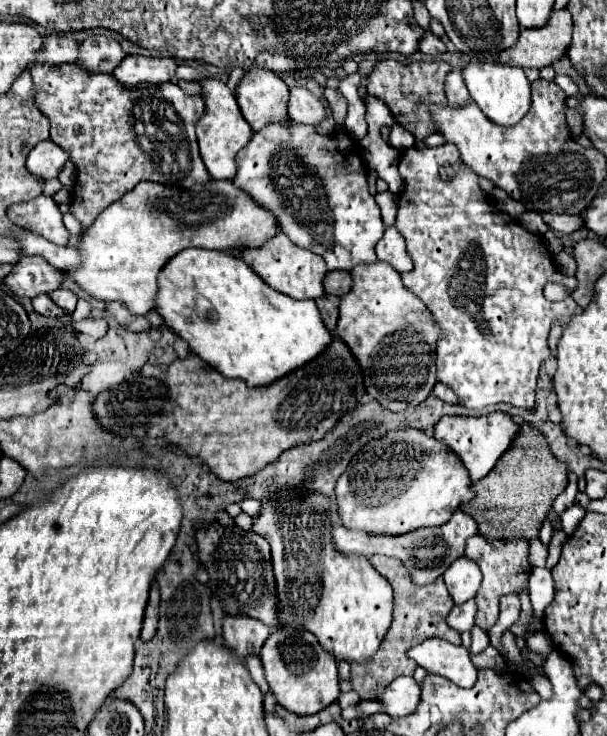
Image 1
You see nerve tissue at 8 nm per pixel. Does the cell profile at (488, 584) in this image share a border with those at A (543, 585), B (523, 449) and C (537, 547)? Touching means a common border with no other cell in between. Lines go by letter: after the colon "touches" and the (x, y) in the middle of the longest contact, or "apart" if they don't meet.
A: touches (528, 577)
B: touches (502, 538)
C: touches (528, 555)

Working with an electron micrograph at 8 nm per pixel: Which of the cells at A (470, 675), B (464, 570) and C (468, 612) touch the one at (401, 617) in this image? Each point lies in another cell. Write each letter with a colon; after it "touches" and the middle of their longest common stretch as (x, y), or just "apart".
A: touches (424, 640)
B: touches (448, 590)
C: touches (448, 624)

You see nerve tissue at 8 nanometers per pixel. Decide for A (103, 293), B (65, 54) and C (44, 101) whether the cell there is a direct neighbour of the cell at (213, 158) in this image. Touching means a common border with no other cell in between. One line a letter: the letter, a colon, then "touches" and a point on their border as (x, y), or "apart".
A: touches (221, 179)
B: apart
C: touches (197, 140)

